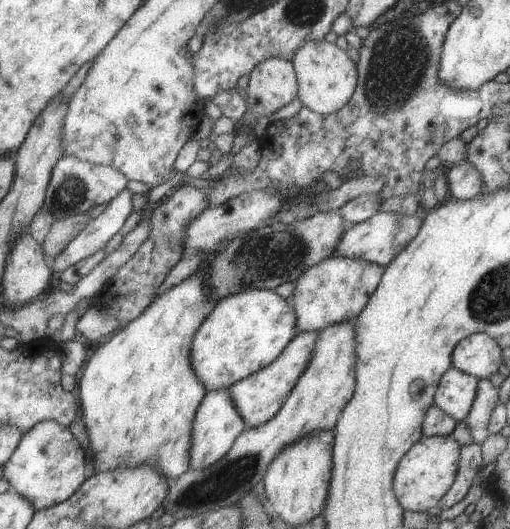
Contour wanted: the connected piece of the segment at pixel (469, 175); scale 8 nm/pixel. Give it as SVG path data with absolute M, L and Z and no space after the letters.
M462 161L443 170L450 197L457 200L469 200L481 193L483 181L472 164Z

